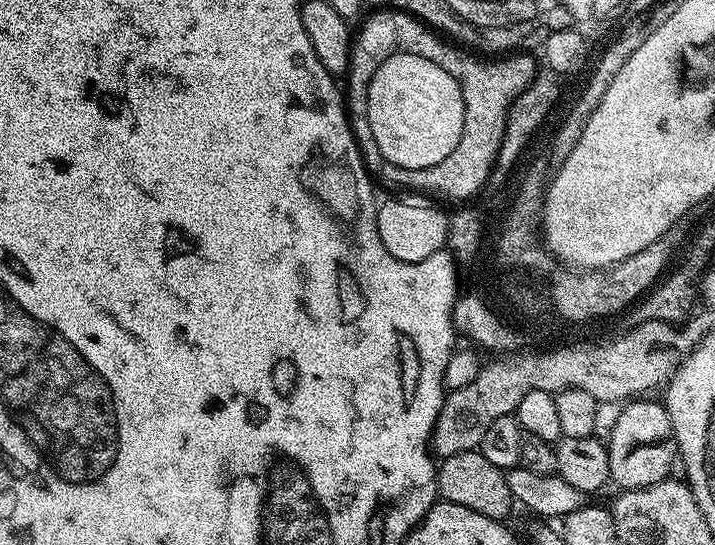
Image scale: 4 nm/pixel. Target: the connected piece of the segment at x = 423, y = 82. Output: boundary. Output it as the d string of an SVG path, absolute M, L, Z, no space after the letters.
M394 52L389 54L386 62L382 62L382 66L378 66L374 70L374 78L368 84L368 96L370 128L374 134L374 140L377 142L381 161L394 166L402 166L406 170L422 170L426 166L438 166L438 162L442 162L442 158L447 158L454 150L454 146L458 146L458 138L462 138L462 122L464 121L464 99L462 98L460 83L450 74L446 74L446 70L442 70L442 66L434 66L434 62L430 62L430 58L422 58L413 52Z

